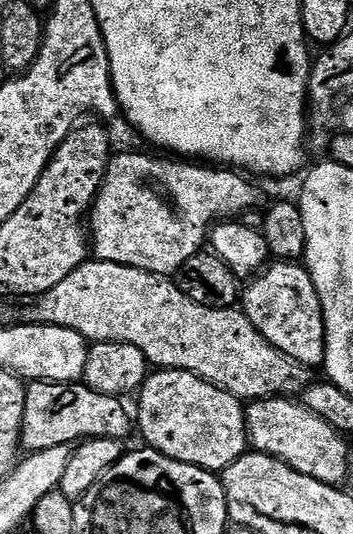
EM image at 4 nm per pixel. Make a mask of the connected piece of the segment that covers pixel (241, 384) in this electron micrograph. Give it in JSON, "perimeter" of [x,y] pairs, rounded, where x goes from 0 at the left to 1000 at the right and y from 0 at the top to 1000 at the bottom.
{"perimeter":[[[269,483],[252,485],[232,498],[221,498],[221,506],[210,506],[210,513],[187,513],[187,521],[176,521],[176,528],[164,528],[164,536],[153,536],[139,547],[125,547],[108,560],[99,564],[102,569],[93,577],[79,577],[68,584],[68,592],[62,592],[65,605],[74,607],[150,607],[153,610],[176,610],[178,614],[195,614],[198,618],[210,618],[221,625],[232,625],[238,635],[252,640],[269,640],[275,644],[365,644],[368,648],[391,648],[391,655],[402,655],[402,663],[411,670],[416,670],[422,684],[439,685],[445,691],[462,693],[470,689],[501,689],[504,693],[516,693],[518,697],[535,697],[538,700],[550,700],[552,704],[567,704],[578,712],[592,712],[598,719],[615,719],[620,727],[637,727],[643,734],[652,738],[663,738],[674,743],[686,753],[722,753],[728,749],[756,749],[762,745],[793,745],[807,738],[827,738],[816,734],[839,734],[847,736],[853,730],[873,725],[875,719],[887,717],[890,704],[875,691],[864,689],[861,684],[844,680],[839,674],[824,674],[819,667],[805,667],[799,661],[785,655],[776,648],[765,648],[765,640],[754,640],[754,633],[742,633],[742,625],[734,618],[717,610],[708,603],[708,596],[700,588],[691,586],[677,575],[660,573],[652,577],[598,577],[595,573],[572,573],[561,566],[550,566],[538,558],[527,558],[527,551],[516,551],[516,543],[504,543],[504,536],[499,534],[496,522],[479,521],[473,517],[450,517],[448,513],[436,513],[433,509],[416,509],[414,506],[391,506],[388,502],[371,502],[368,498],[346,498],[343,494],[326,494],[323,491],[300,491],[297,487],[275,487]]]}

